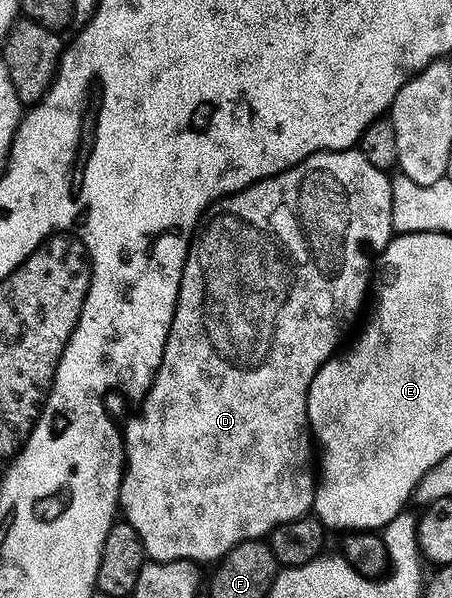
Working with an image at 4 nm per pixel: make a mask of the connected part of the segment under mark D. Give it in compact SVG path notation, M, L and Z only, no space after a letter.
M357 148L335 149L324 153L314 153L311 157L304 158L299 165L294 165L290 169L284 170L283 173L277 173L268 179L258 181L254 185L234 193L231 197L222 197L206 210L204 220L197 226L190 243L190 249L186 252L186 262L182 268L182 278L180 279L178 302L174 308L172 327L168 331L168 339L166 340L158 374L154 376L154 381L150 384L150 389L145 397L141 398L140 405L142 405L142 410L127 425L124 425L124 472L122 474L122 486L118 492L118 503L121 516L134 528L136 535L140 535L142 546L149 560L192 561L195 563L210 561L209 563L217 563L225 557L228 551L232 551L232 547L236 547L242 541L257 541L265 538L276 527L280 527L297 517L305 517L311 512L316 488L316 449L312 444L310 420L308 419L308 387L312 383L316 371L320 371L322 364L335 356L336 350L339 348L337 345L338 340L342 337L342 332L349 327L350 320L361 311L362 300L366 297L366 288L369 285L371 288L372 285L372 270L375 268L376 258L394 233L394 228L392 227L392 187L390 182L391 178L383 170L372 167L372 163L368 163L368 159L364 159L364 155L359 153Z

